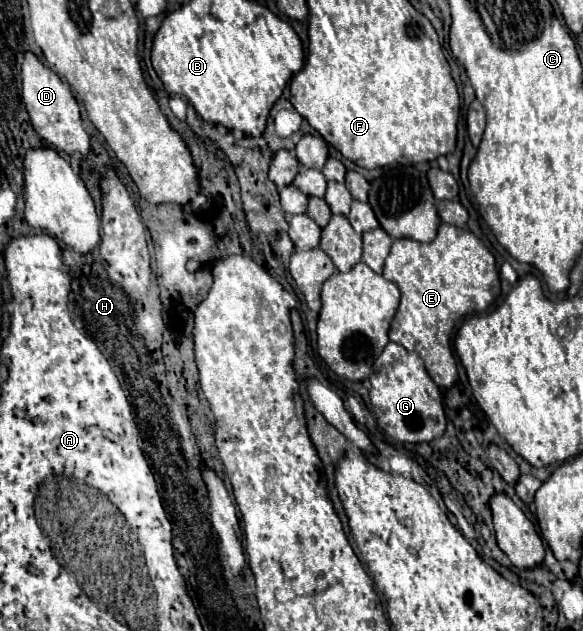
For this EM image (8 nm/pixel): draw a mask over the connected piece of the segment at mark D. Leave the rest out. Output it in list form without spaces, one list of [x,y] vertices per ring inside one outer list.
[[[32,52],[24,54],[22,62],[22,102],[30,116],[32,128],[56,150],[80,150],[82,156],[90,150],[90,137],[83,128],[80,108],[68,84],[56,72],[44,66]]]

